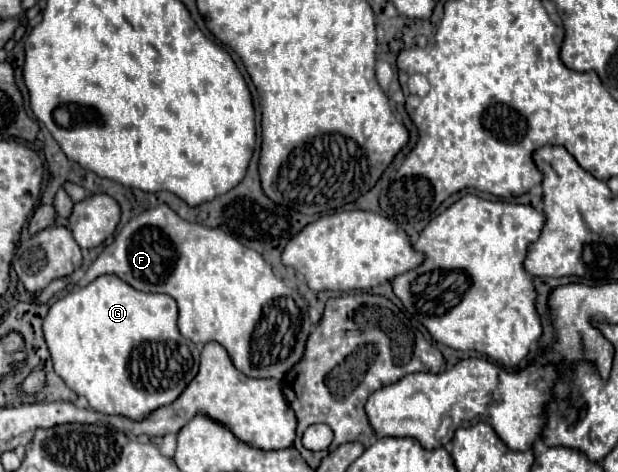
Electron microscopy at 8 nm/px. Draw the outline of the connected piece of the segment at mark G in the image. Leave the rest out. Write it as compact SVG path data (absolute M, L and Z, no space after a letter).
M101 275L95 281L91 281L87 287L73 289L65 297L57 299L49 307L47 317L43 319L43 335L45 335L45 343L47 343L47 349L49 349L49 355L51 355L53 369L65 381L65 385L71 391L75 391L77 395L85 397L87 403L95 411L111 413L111 415L125 415L125 417L135 419L135 421L143 419L145 415L149 415L149 411L153 411L157 407L163 407L163 405L173 403L179 397L179 393L187 387L187 383L197 375L197 369L199 369L199 349L197 349L197 345L193 341L185 339L179 333L179 329L177 329L177 303L175 303L175 299L169 297L169 295L163 295L163 293L143 293L143 291L137 291L137 289L129 287L125 281L117 279L117 275Z

